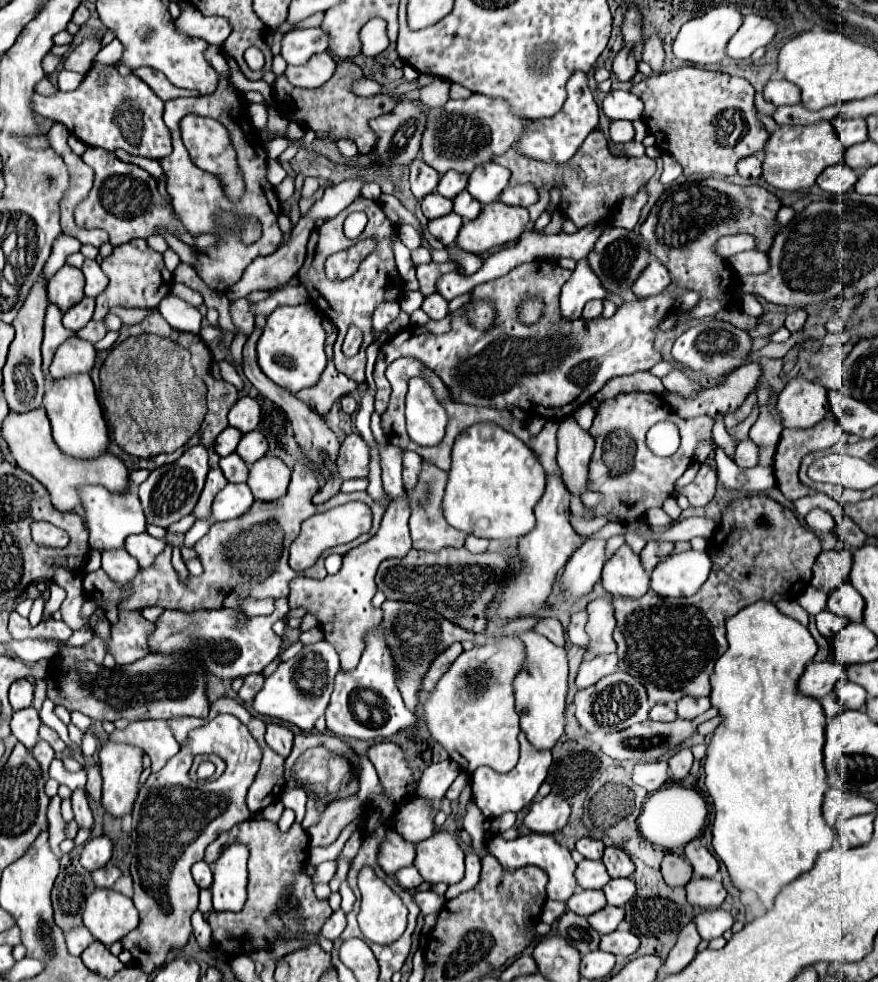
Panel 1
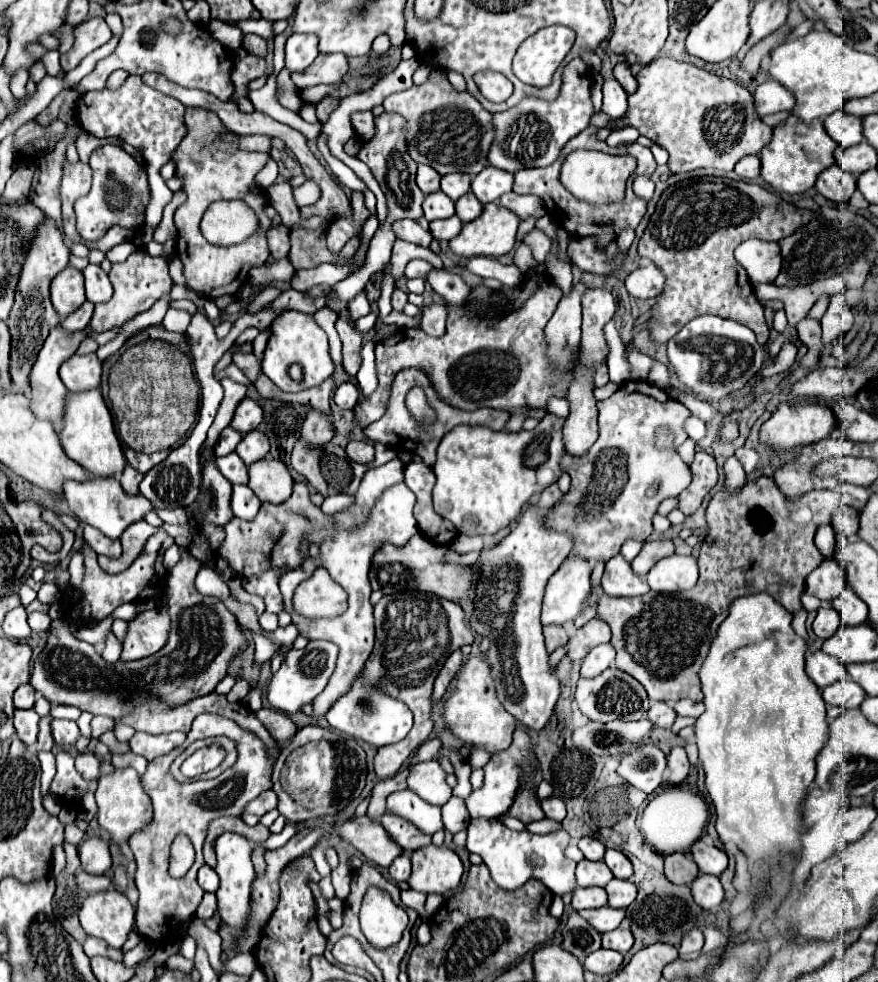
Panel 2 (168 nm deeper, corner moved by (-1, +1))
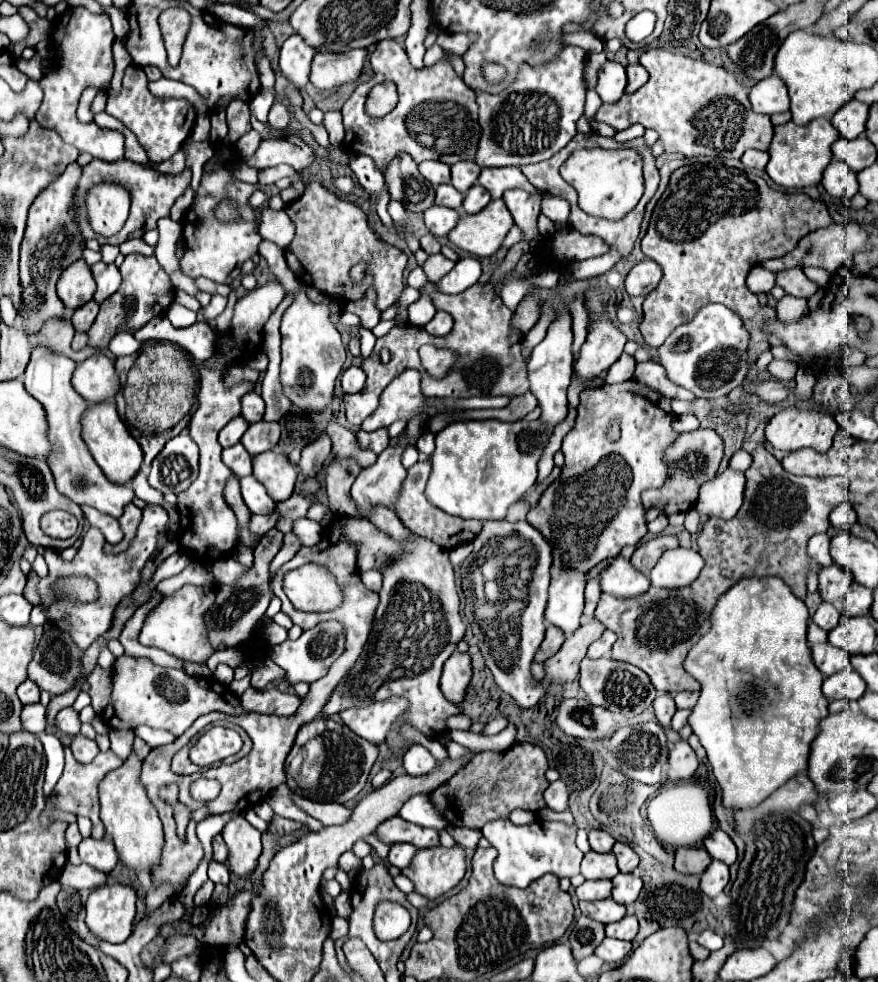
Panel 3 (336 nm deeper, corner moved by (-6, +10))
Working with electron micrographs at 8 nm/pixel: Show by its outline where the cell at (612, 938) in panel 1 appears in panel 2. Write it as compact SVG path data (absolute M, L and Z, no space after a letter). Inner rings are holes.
M615 929L609 933L603 933L603 947L619 953L627 953L633 947L633 935L629 929Z

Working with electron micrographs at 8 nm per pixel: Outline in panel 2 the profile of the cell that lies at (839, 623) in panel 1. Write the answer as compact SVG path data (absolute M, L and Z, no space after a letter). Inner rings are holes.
M831 607L831 609L819 609L817 611L817 617L813 621L813 631L817 637L821 639L829 639L837 629L841 627L841 619L839 619L839 613Z

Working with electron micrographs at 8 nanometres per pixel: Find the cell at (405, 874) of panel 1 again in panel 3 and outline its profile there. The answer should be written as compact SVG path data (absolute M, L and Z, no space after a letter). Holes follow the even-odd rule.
M396 842L396 844L392 844L392 846L390 846L388 862L390 862L392 866L396 866L396 868L404 870L404 868L410 864L410 860L412 860L412 856L414 856L414 854L416 854L416 848L414 848L414 846L404 844L404 842Z

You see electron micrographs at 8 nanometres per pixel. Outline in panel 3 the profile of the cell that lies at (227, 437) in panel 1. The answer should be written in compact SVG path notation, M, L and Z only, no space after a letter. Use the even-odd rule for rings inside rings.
M242 416L230 420L230 422L220 430L220 444L222 444L224 448L238 444L240 438L242 438L242 434L244 434L246 430L248 430L248 422L246 422Z

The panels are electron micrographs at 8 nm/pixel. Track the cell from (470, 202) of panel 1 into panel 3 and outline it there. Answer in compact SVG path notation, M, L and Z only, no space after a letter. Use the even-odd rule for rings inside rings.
M474 184L474 186L466 192L466 196L464 196L464 212L476 214L476 212L480 212L490 200L492 200L492 198L490 198L490 194L486 192L486 188L482 188L480 184Z

